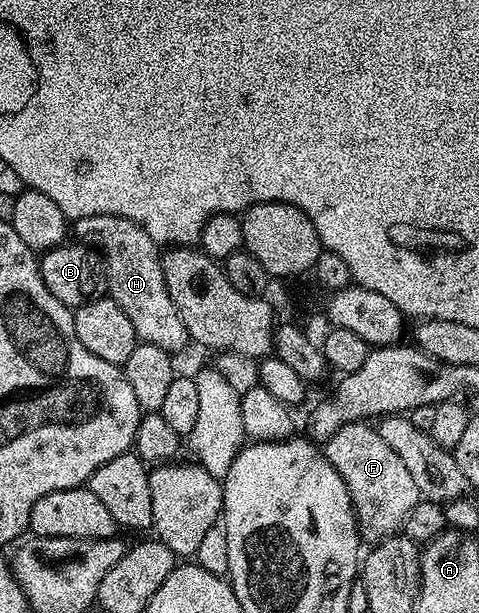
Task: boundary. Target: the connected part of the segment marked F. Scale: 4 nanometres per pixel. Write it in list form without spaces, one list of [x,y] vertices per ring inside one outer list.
[[[366,421],[345,424],[332,438],[326,439],[325,453],[329,464],[345,480],[345,488],[349,488],[362,541],[374,544],[398,535],[421,495],[417,484],[413,484],[413,476],[401,464],[401,456],[381,440],[378,429]]]

